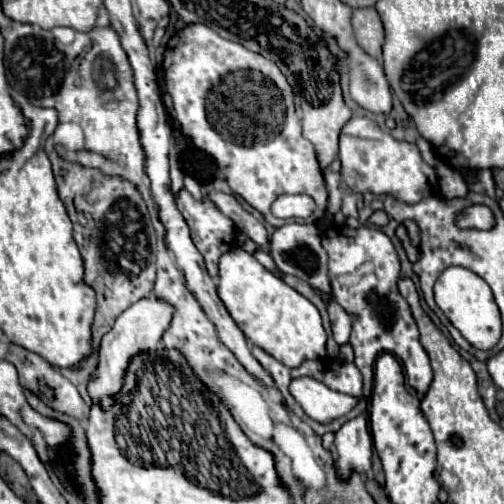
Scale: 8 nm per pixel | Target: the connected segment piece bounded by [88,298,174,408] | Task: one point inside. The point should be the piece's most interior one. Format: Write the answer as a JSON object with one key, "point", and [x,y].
{"point":[139,329]}

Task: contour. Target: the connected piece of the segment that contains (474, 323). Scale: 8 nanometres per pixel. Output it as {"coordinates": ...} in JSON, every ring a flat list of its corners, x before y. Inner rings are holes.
{"coordinates":[[470,272,470,280,462,280,462,286,434,286,434,300,452,326,478,350,490,350,501,337,501,316,494,302,492,290,480,276]]}

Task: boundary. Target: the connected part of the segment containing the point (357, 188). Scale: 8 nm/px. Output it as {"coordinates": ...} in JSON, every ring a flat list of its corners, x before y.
{"coordinates":[[352,116,346,126,340,132,340,162,342,162,342,180,346,186,354,192,372,192,372,194,388,194,396,196,396,200,406,204,416,204,422,198,436,192,436,172,430,164,426,164,420,156,420,150,416,154,416,146,408,142,394,140,390,134,386,134,374,120,366,116]]}

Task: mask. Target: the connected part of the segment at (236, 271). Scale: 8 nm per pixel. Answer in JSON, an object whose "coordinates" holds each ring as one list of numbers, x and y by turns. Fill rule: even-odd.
{"coordinates":[[232,248,220,258,218,296,232,320,240,326,246,340,288,368,300,366,304,360,326,356,326,332,316,306,290,288,284,280,272,276,252,254]]}

